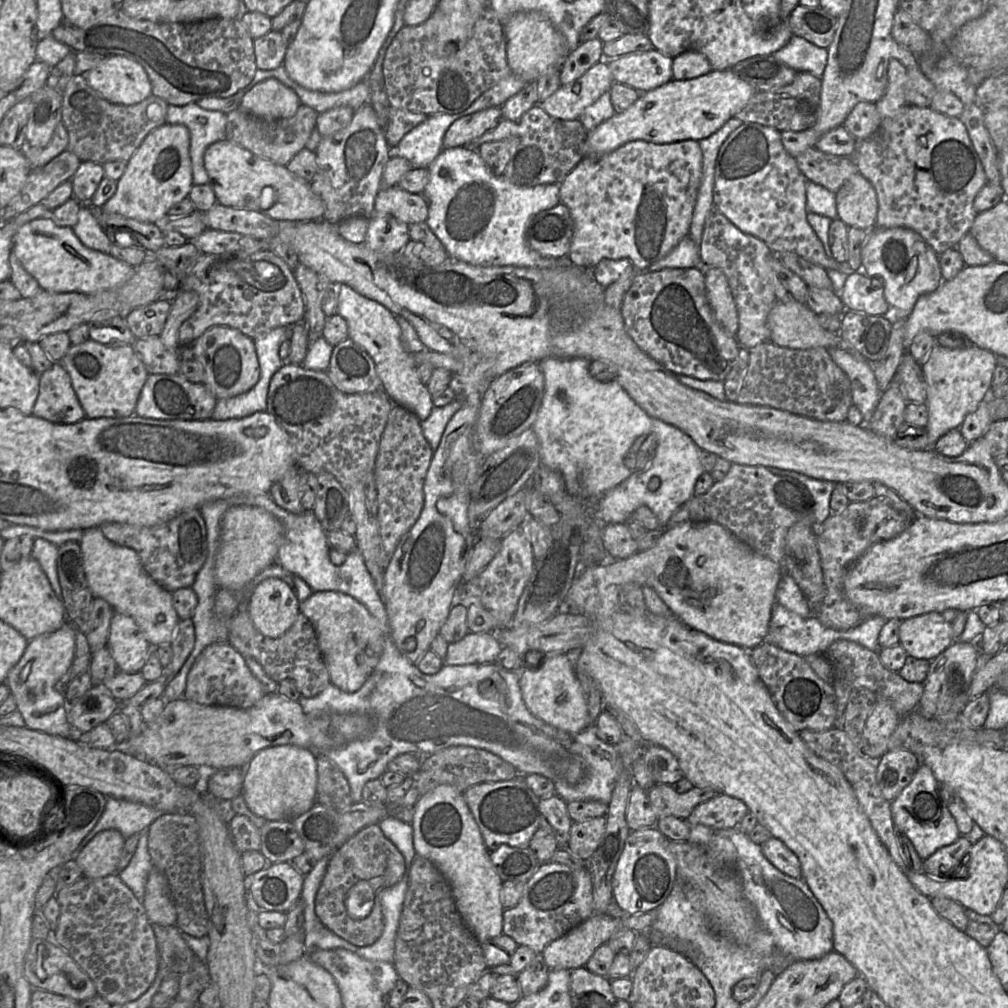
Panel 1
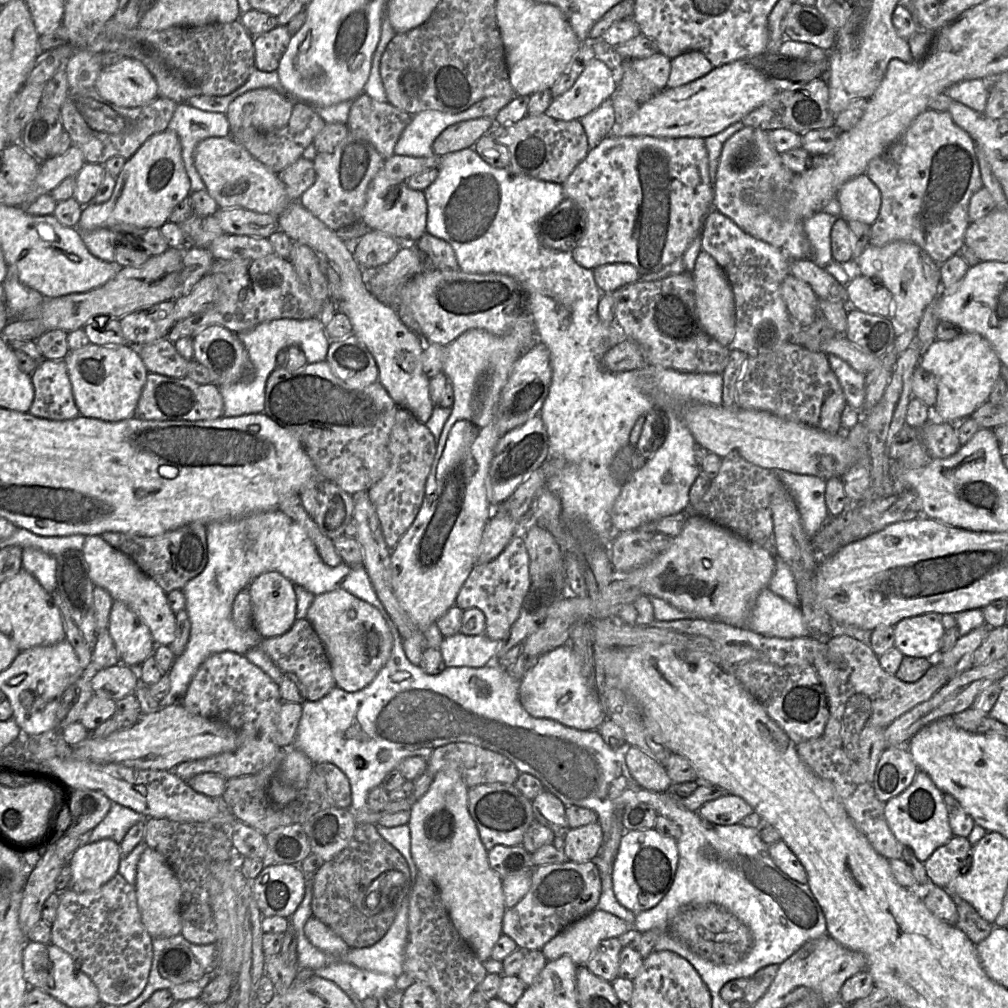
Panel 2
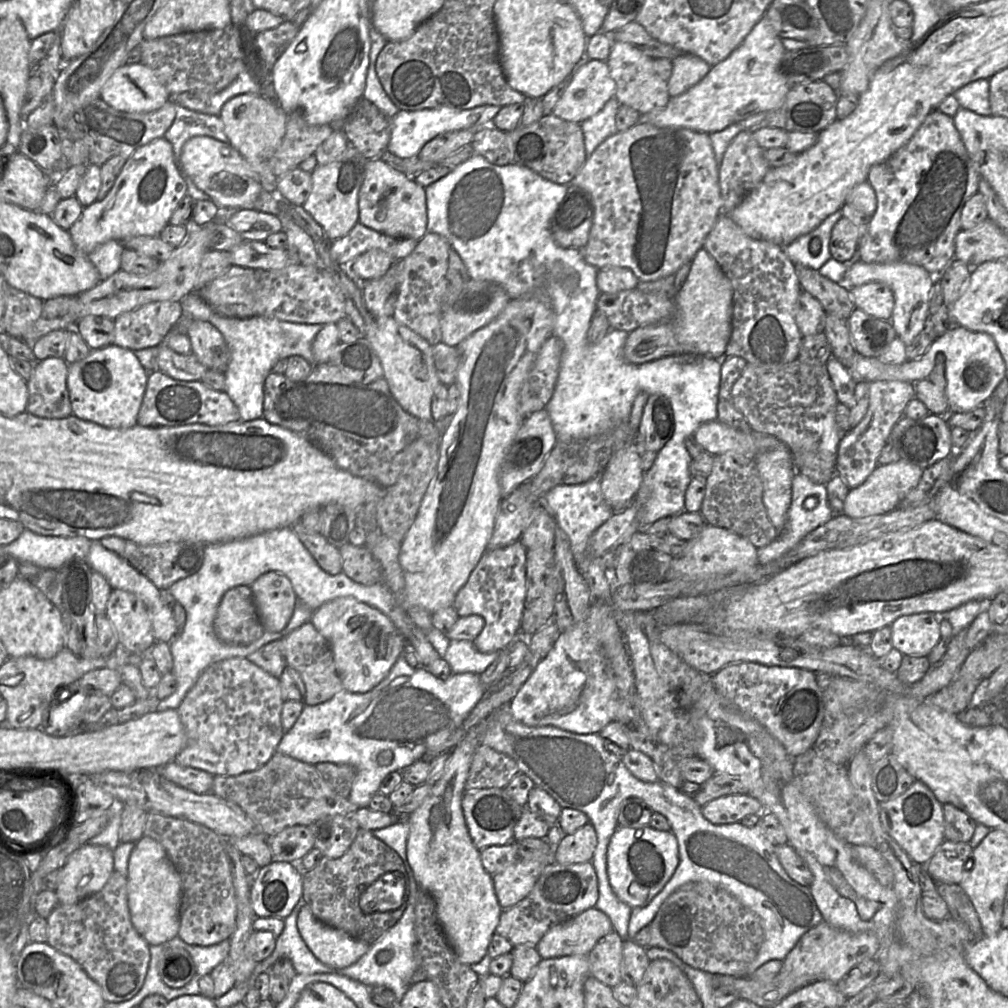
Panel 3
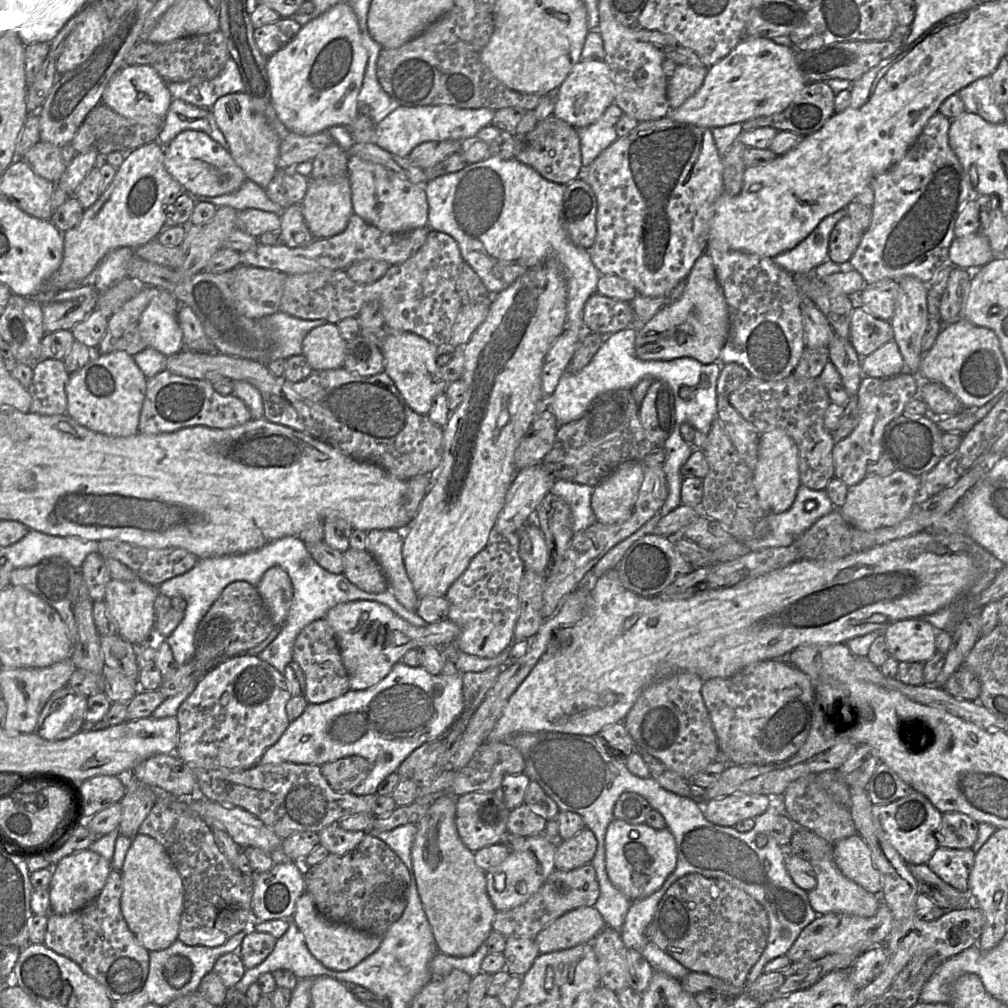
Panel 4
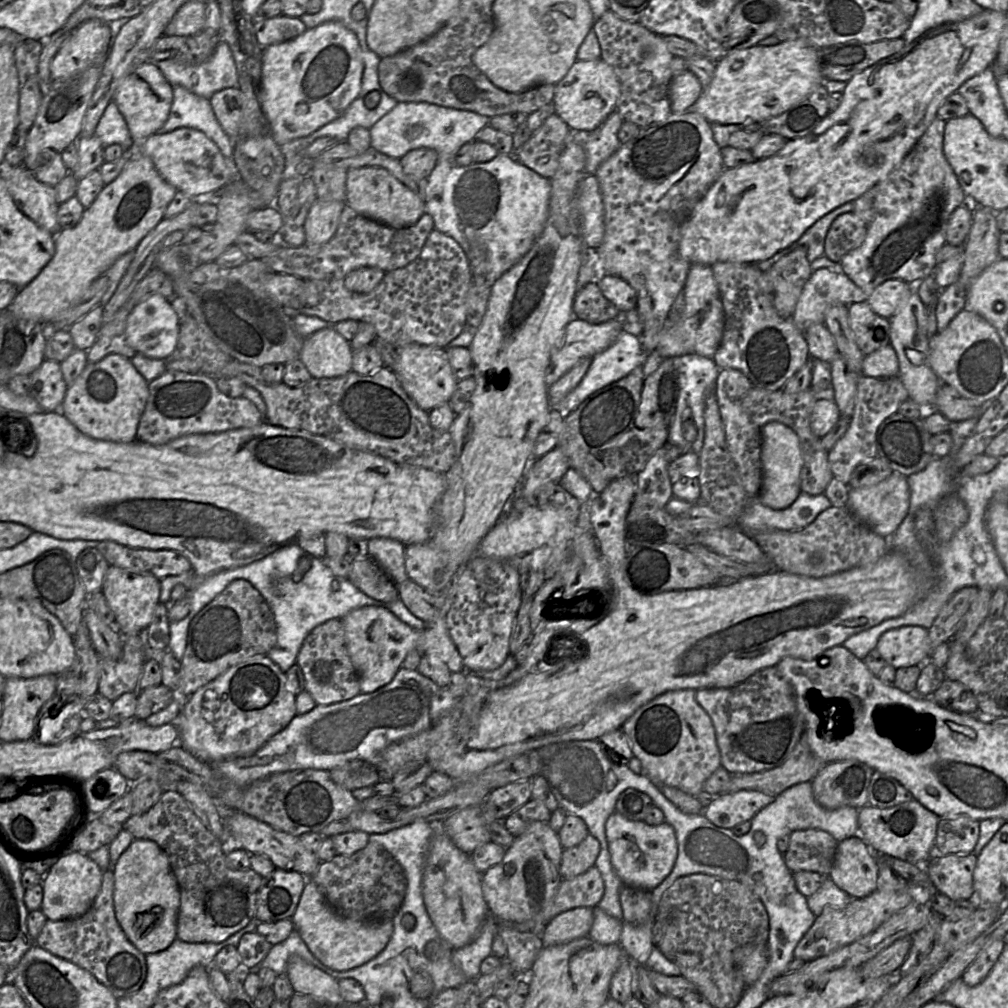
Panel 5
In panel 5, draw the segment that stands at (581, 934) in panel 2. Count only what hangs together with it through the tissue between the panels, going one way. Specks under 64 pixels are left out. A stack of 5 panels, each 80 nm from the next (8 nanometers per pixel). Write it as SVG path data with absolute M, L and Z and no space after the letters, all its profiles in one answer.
M578 907L555 916L543 929L543 946L564 944L586 937L594 921L593 908Z

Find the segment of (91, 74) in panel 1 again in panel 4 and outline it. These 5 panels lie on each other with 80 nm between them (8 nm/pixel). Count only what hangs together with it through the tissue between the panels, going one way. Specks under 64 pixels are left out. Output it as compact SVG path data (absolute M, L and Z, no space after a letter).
M125 65L111 79L102 95L102 103L119 115L135 120L145 117L164 117L173 97L167 83L152 65Z

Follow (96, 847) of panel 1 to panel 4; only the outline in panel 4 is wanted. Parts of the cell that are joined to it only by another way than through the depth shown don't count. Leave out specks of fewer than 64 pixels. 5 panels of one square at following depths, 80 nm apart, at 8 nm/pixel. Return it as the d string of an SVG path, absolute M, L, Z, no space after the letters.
M90 849L62 858L52 867L52 879L48 888L50 912L64 915L84 908L100 894L111 870L111 861Z

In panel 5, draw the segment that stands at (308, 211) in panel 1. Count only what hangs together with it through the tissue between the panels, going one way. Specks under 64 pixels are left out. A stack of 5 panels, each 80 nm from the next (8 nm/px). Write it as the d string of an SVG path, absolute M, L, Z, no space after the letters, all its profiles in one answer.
M181 127L168 133L152 134L137 149L152 160L167 183L187 196L215 191L241 179L233 158L226 158L212 140L193 128Z

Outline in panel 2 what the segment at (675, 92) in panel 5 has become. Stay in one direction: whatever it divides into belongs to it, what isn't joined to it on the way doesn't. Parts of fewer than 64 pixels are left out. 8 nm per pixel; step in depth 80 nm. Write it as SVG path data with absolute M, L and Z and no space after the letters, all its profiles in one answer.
M687 51L671 59L671 71L667 88L685 85L708 74L713 69L711 63L699 51Z

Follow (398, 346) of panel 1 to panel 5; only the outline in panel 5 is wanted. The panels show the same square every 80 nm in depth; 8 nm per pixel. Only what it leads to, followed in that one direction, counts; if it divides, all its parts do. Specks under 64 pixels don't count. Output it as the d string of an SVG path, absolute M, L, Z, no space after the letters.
M410 343L397 348L396 354L397 358L392 371L404 391L419 408L428 412L449 402L458 381L453 375L444 348Z

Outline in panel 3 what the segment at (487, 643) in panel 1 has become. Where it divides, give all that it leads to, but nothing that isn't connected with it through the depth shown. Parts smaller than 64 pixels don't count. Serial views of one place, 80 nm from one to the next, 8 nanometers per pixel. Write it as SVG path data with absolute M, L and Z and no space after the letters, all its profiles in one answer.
M451 640L444 659L449 664L452 673L480 674L495 661L504 650L489 653L480 652L470 640Z

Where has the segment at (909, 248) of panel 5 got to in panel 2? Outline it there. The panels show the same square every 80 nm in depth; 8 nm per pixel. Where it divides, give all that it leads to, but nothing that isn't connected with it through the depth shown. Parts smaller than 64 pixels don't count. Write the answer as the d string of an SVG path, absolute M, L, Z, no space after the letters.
M927 109L920 113L907 130L883 154L869 163L865 174L879 189L881 194L881 207L875 222L871 225L869 245L883 247L896 241L910 242L921 247L938 265L943 264L953 255L959 254L964 246L966 230L971 224L968 217L969 202L971 197L983 187L983 182L975 153L975 142L964 129L953 121L948 112Z

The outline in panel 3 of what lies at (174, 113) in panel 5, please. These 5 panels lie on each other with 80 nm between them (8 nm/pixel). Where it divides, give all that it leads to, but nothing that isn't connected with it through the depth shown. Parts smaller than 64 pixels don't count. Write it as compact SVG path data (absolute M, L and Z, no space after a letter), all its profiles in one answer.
M176 104L175 110L175 118L163 137L171 143L177 163L184 143L192 137L208 136L221 142L228 142L219 115L204 114L179 104Z

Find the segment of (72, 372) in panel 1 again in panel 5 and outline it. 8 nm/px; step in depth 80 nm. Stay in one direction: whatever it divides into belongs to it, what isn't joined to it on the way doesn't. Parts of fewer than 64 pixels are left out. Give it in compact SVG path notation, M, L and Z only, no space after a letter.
M110 354L99 362L85 366L74 383L68 386L60 412L80 432L92 439L131 443L136 440L148 396L148 382L131 361L119 354Z

